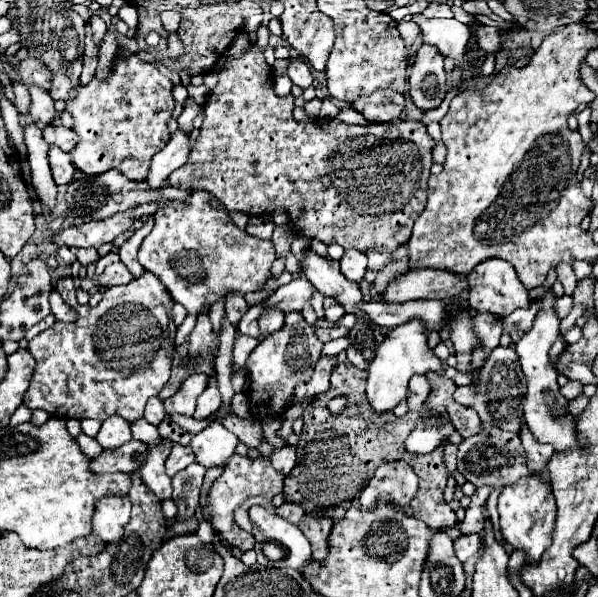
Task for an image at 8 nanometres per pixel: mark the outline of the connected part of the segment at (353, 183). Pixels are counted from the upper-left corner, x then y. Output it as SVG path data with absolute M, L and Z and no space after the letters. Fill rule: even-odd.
M250 47L246 49L246 53L238 59L230 59L224 69L218 73L220 81L218 85L210 91L208 95L208 105L204 107L206 117L198 135L196 145L192 147L190 159L186 165L182 165L178 171L170 173L170 183L172 187L180 187L180 189L192 189L192 187L202 187L206 189L210 195L214 195L216 199L220 199L228 209L232 211L240 211L246 215L266 215L266 213L274 213L274 211L286 211L288 217L294 223L294 229L312 237L312 239L320 239L326 245L338 243L344 249L358 249L362 253L366 253L368 257L368 269L370 271L380 271L386 265L386 259L400 247L406 245L410 235L412 235L412 225L418 219L418 215L424 211L426 207L426 189L428 189L428 177L430 177L430 167L432 167L432 149L434 149L434 139L428 135L426 127L420 121L398 121L394 125L390 123L382 123L382 125L346 125L340 123L338 119L332 121L308 121L308 123L298 123L292 117L292 109L294 109L294 97L278 97L274 93L274 81L272 81L272 69L264 59L264 53L260 47ZM300 205L304 205L306 213L300 213Z

